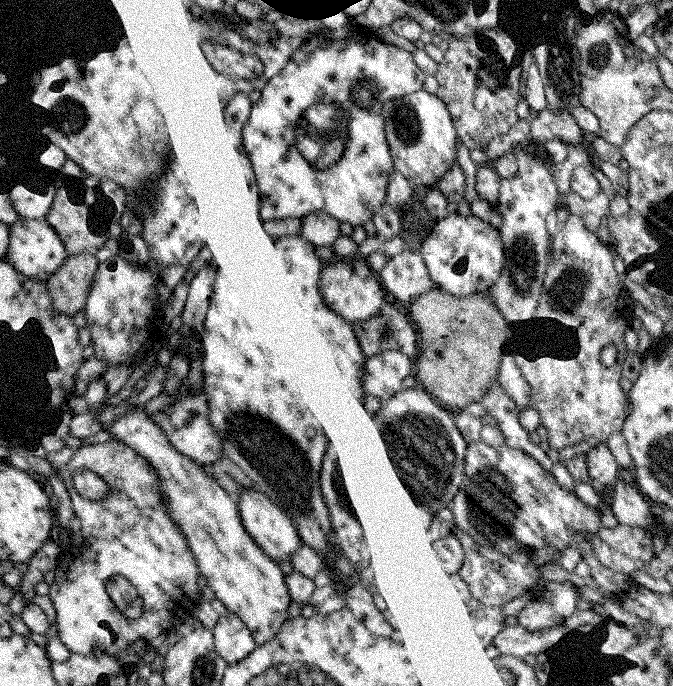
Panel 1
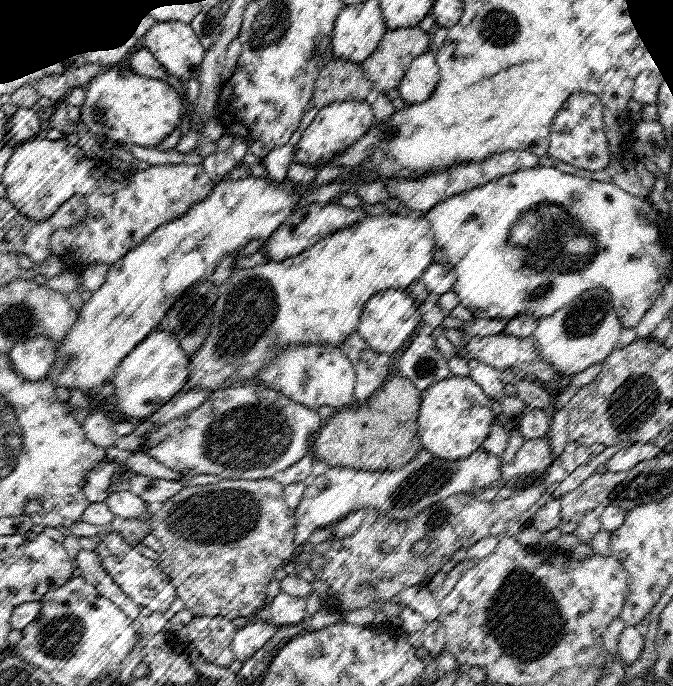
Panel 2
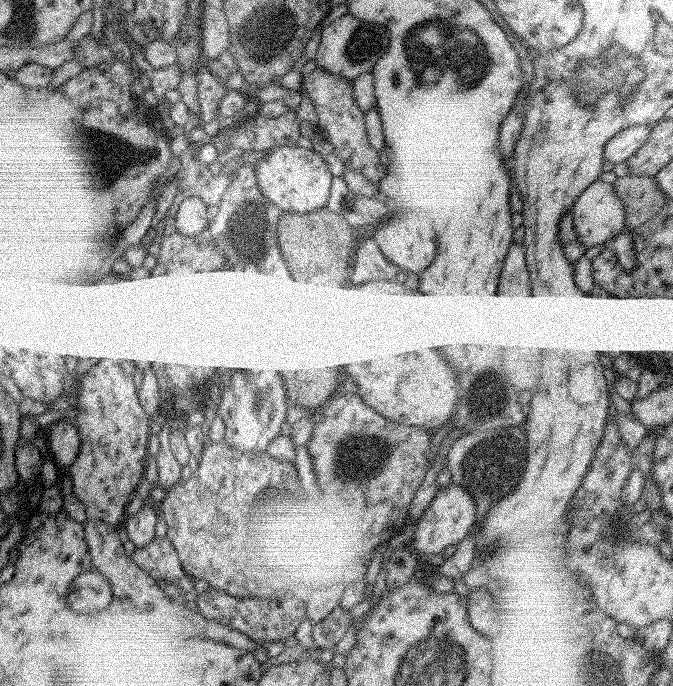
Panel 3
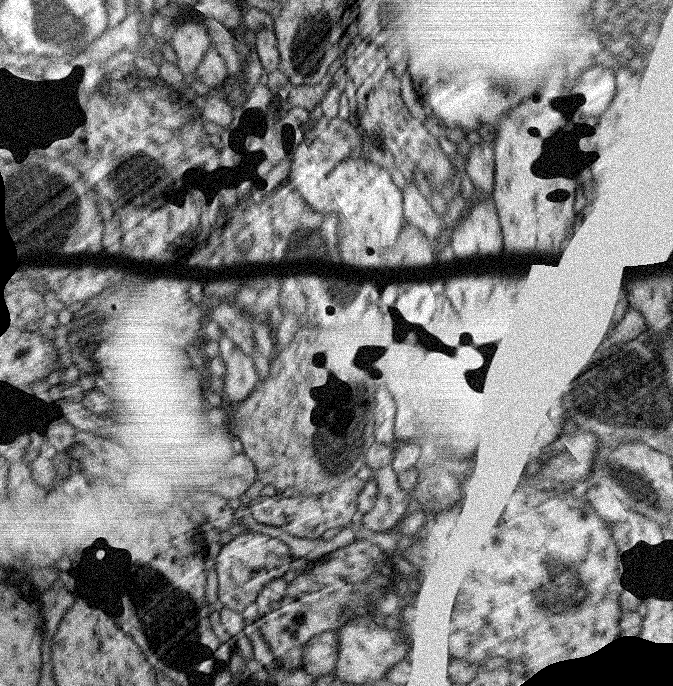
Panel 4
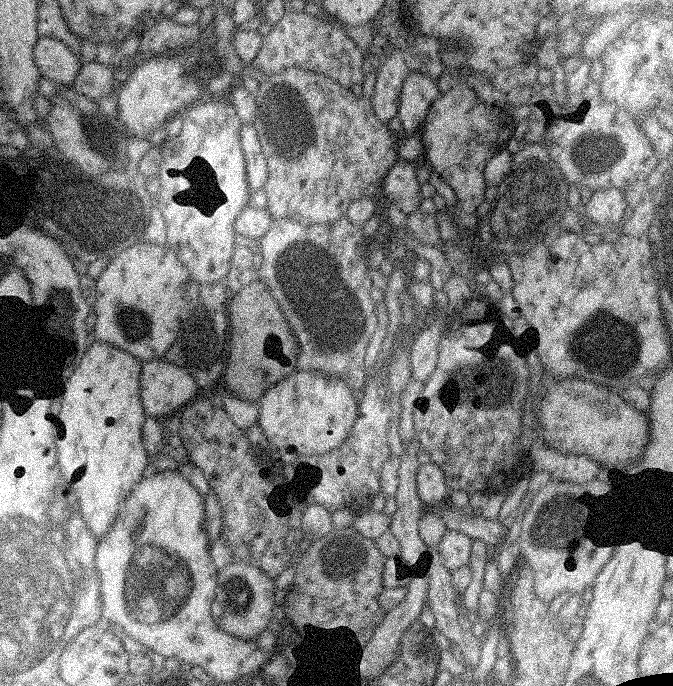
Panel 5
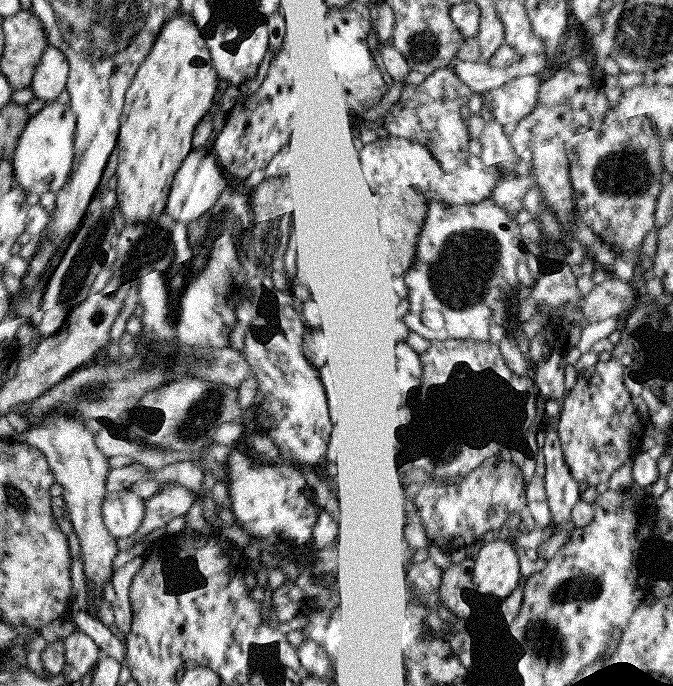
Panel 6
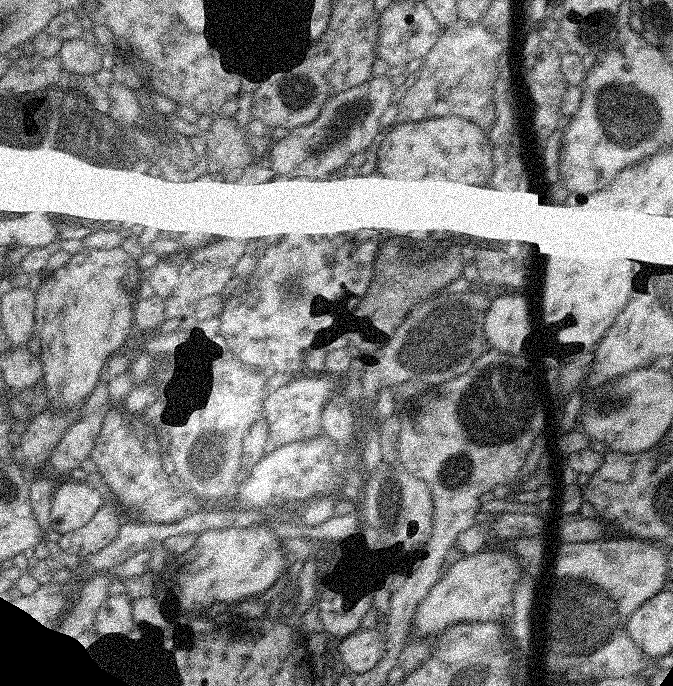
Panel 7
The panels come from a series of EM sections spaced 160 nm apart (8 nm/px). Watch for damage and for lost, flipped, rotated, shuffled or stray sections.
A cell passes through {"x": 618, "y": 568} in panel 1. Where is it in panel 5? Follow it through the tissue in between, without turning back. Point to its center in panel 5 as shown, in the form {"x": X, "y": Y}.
{"x": 424, "y": 55}

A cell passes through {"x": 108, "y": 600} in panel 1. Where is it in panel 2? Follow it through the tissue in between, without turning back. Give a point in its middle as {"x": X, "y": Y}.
{"x": 43, "y": 174}

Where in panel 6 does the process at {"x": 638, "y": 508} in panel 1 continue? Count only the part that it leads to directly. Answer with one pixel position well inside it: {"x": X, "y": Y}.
{"x": 562, "y": 490}

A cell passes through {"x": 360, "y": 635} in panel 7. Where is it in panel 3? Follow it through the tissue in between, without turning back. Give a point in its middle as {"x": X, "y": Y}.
{"x": 482, "y": 616}

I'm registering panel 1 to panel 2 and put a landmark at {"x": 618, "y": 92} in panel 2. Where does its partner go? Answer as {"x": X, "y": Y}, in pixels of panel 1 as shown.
{"x": 200, "y": 3}

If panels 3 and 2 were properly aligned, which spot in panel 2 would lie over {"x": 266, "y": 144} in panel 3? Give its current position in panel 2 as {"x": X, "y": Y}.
{"x": 496, "y": 430}

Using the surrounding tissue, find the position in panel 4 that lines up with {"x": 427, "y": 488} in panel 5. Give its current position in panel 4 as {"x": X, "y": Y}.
{"x": 221, "y": 102}

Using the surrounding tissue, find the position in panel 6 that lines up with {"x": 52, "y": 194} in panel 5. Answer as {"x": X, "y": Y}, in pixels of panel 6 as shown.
{"x": 107, "y": 390}

